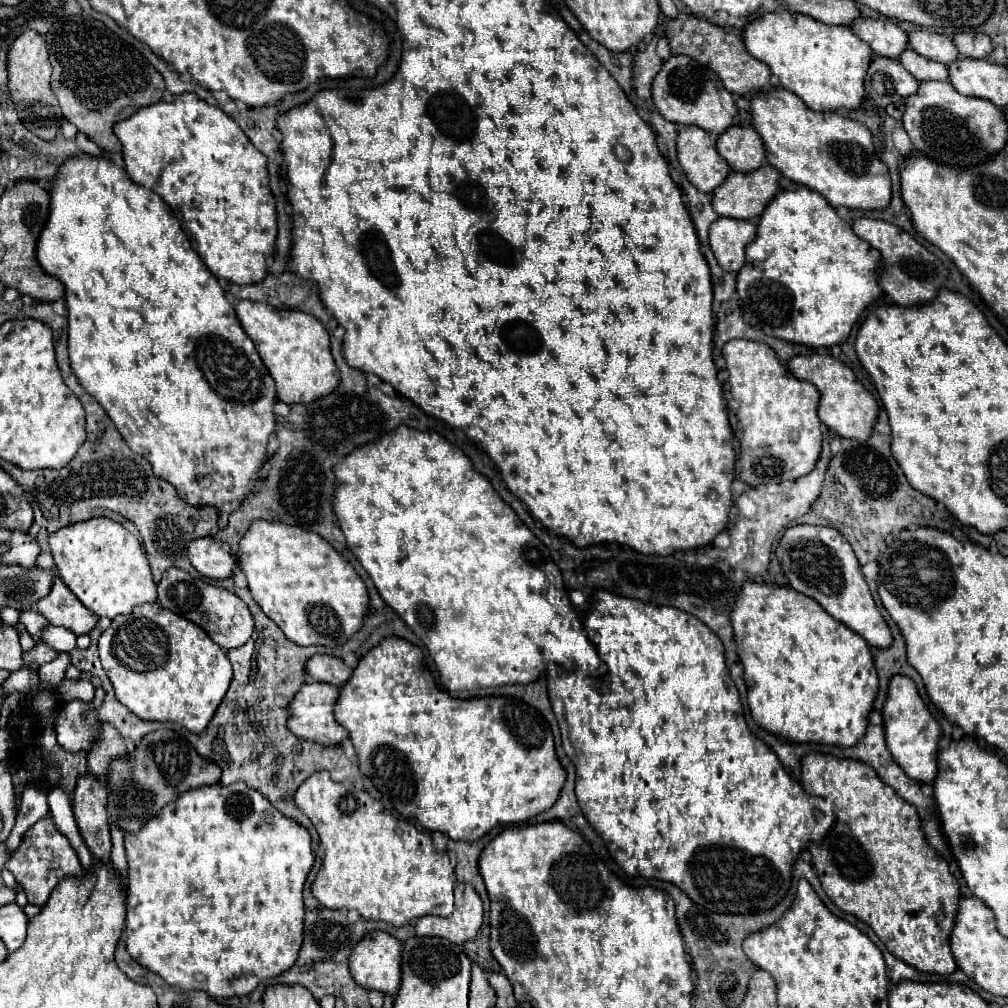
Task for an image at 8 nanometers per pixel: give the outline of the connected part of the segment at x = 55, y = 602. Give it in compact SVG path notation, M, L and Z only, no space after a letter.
M54 574L52 582L52 592L38 600L36 604L38 614L42 614L52 626L62 626L72 630L76 636L88 634L98 618L82 606L82 602L64 586L58 574Z

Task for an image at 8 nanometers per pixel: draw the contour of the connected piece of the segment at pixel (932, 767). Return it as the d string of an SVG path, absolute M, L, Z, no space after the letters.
M892 676L888 682L888 694L884 700L884 738L886 746L896 760L896 764L916 782L932 782L936 776L936 752L938 752L938 738L940 726L932 718L930 710L922 702L916 684L912 696L912 680L908 676Z

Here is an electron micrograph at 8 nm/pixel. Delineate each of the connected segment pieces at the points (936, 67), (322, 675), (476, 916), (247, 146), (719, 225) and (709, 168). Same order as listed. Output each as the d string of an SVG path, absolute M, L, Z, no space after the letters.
M906 48L900 56L898 56L900 64L904 64L904 68L916 76L916 80L948 80L948 68L940 62L928 60L920 54L916 54L912 48Z
M316 654L308 658L304 664L304 670L306 670L306 676L310 676L308 680L334 684L336 688L344 686L344 682L352 674L352 668L348 668L340 658L330 654Z
M456 884L456 908L454 914L448 918L442 916L424 916L416 920L416 934L418 936L440 936L454 944L464 944L472 940L484 918L482 900L472 888L472 884Z
M184 92L184 94L178 94L174 96L170 102L156 102L156 104L150 104L150 106L144 106L144 110L138 110L136 114L132 114L132 118L126 118L122 122L116 122L114 124L114 134L118 136L118 140L122 142L122 158L124 158L124 168L128 172L128 176L154 190L156 194L162 196L162 200L166 204L170 204L170 208L178 210L176 216L184 228L184 232L188 234L190 242L192 242L192 248L196 250L196 254L202 258L202 262L208 266L208 270L218 276L218 278L224 278L228 282L234 282L234 284L252 284L252 282L260 282L264 276L266 276L266 258L272 256L274 252L274 240L276 240L276 202L270 194L270 188L268 188L268 172L266 172L266 156L262 152L258 152L252 142L246 138L246 134L238 128L238 124L228 118L220 108L204 102L202 98L198 98L194 92Z
M718 218L708 232L710 248L726 272L738 272L744 264L744 248L756 236L756 224L734 220L734 218Z
M680 126L676 136L678 162L688 182L710 194L730 174L726 160L716 152L716 136L696 126Z

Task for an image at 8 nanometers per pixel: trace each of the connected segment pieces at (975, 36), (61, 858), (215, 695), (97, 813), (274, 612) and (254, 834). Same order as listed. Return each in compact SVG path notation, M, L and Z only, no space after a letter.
M962 32L962 34L956 34L952 40L956 44L956 50L964 58L986 58L994 48L990 38L982 32L970 32L970 34Z
M50 816L36 822L30 830L26 830L26 836L22 838L20 846L14 850L12 858L8 860L6 868L14 874L14 878L24 886L28 902L36 906L44 906L52 894L52 890L64 880L64 878L82 878L82 866L78 862L76 852L72 850L66 836L62 836L56 826L52 824Z
M140 604L132 614L114 618L98 640L98 654L114 686L116 698L132 714L142 720L176 722L194 734L206 730L232 680L232 666L226 652L214 640L210 640L200 626L158 604Z
M82 774L76 782L72 796L72 810L80 830L80 836L94 860L108 864L110 862L110 828L106 820L106 796L108 790L104 784L90 774Z
M254 520L240 540L238 566L248 580L248 590L252 592L254 602L270 620L280 626L288 640L300 646L344 644L354 632L360 630L364 622L368 608L368 592L364 582L360 580L356 570L324 538L316 536L310 530L268 520Z
M234 782L230 786L202 786L196 790L184 792L172 804L164 806L158 818L148 820L144 828L136 834L124 838L126 860L128 860L128 884L126 884L126 926L124 940L128 954L150 972L156 972L170 986L180 990L202 990L212 998L234 998L250 994L262 980L274 978L288 970L298 956L302 944L302 922L304 922L304 904L302 888L308 876L308 870L314 864L314 854L310 848L310 834L292 818L282 816L258 790L246 786L244 782Z

